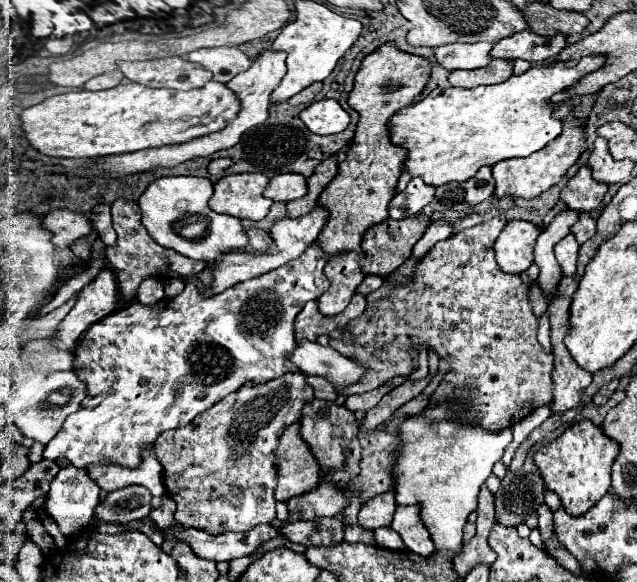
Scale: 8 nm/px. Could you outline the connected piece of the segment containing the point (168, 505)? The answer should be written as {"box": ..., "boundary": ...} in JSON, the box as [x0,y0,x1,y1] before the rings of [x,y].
{"box":[148,497,176,531],"boundary":[[[162,497],[162,505],[160,505],[158,509],[152,509],[148,517],[150,517],[152,521],[156,521],[156,525],[158,525],[162,531],[166,531],[166,529],[170,529],[172,523],[176,523],[176,521],[174,521],[174,511],[176,511],[174,501],[172,501],[170,497]]]}

